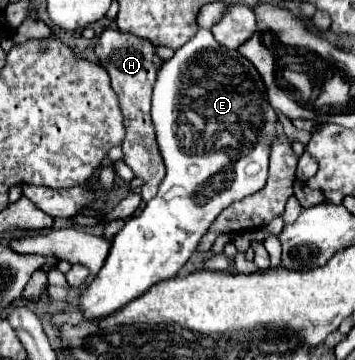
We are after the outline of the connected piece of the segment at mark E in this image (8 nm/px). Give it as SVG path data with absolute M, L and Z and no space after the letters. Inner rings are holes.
M200 28L196 36L178 48L176 54L160 68L152 94L152 122L156 126L158 146L166 164L166 176L156 198L146 202L142 214L130 218L114 236L110 254L100 274L80 296L80 308L88 318L112 314L130 300L144 294L152 284L174 278L198 248L202 236L220 216L220 212L232 202L262 190L268 178L268 158L278 124L276 110L266 98L266 86L254 64L238 50L220 46L206 28Z

